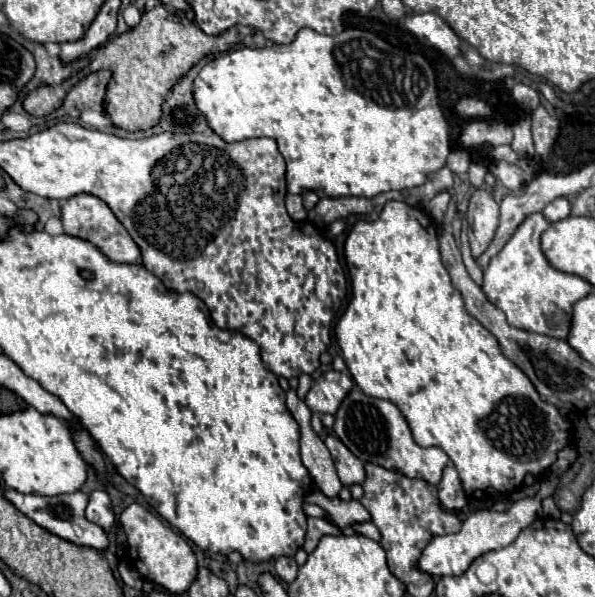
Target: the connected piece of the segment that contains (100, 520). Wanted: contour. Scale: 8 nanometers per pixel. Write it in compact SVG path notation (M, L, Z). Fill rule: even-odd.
M94 490L90 494L88 506L86 506L86 518L104 530L110 530L114 526L116 516L114 516L112 502L110 502L110 496L106 494L106 490Z

